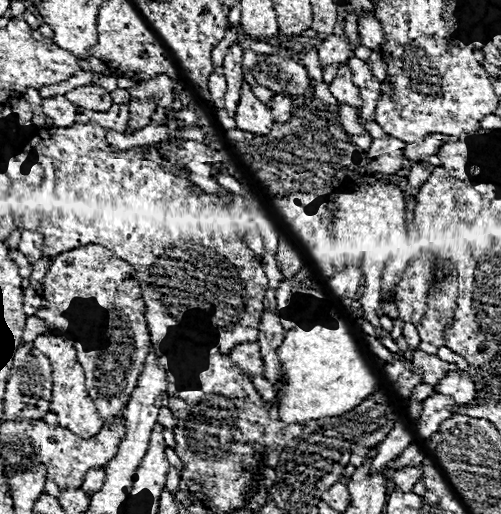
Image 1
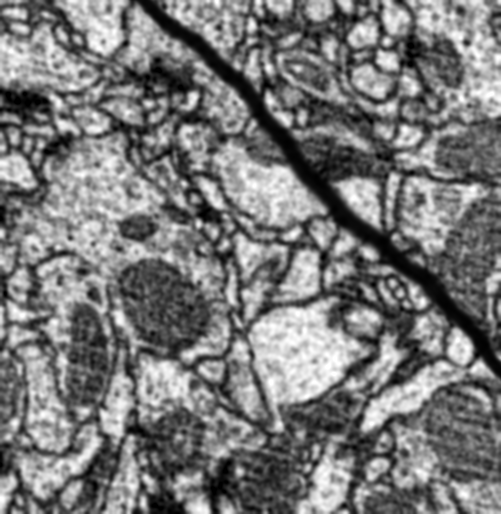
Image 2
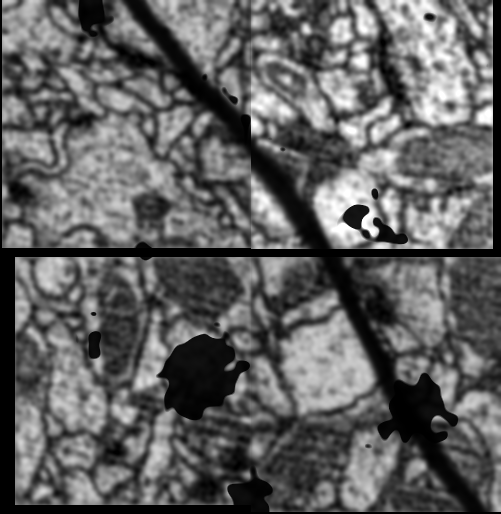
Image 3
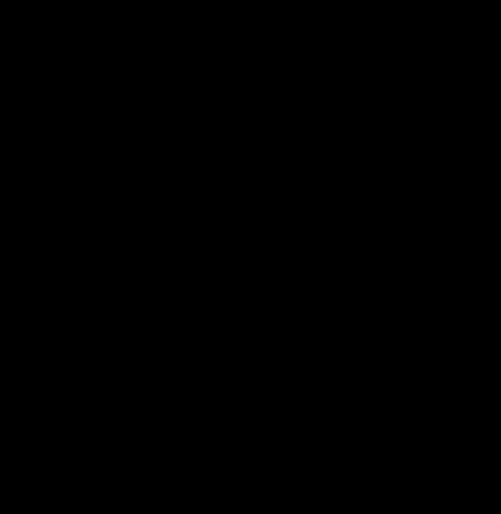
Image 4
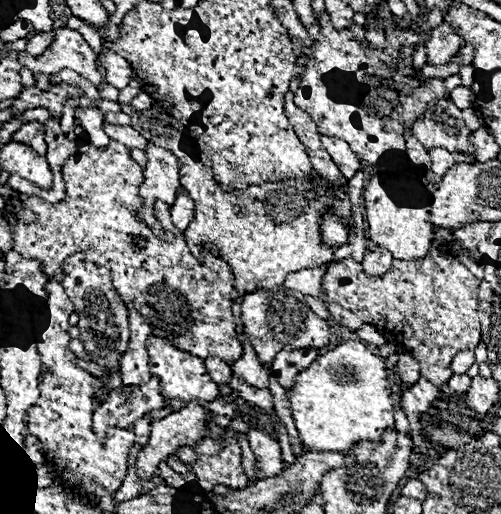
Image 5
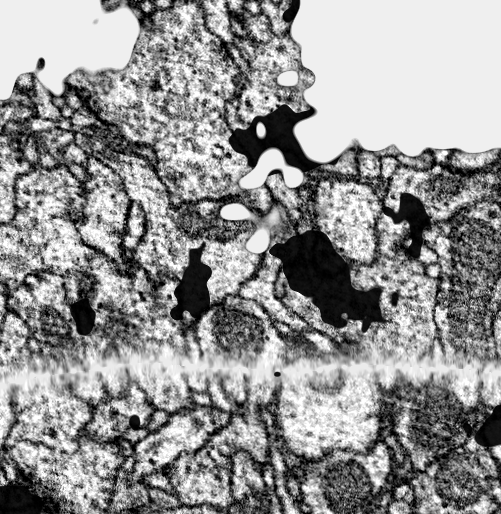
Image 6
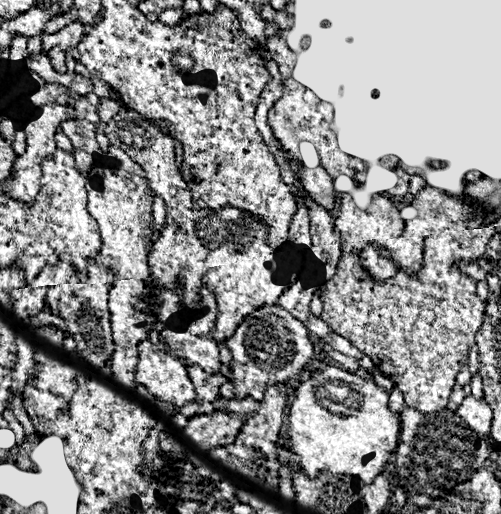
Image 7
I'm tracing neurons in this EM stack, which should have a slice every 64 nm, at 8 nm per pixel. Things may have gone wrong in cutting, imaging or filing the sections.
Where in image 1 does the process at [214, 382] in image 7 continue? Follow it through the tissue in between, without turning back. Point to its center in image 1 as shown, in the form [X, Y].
[247, 356]

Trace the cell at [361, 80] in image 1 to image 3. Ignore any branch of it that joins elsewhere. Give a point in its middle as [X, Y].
[360, 63]

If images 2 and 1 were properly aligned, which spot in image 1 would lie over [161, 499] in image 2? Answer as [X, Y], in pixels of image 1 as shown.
[190, 484]

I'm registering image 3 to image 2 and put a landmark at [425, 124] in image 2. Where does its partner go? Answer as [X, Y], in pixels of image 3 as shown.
[395, 129]

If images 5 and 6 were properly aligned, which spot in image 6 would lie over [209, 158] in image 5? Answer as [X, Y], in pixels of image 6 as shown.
[158, 174]

